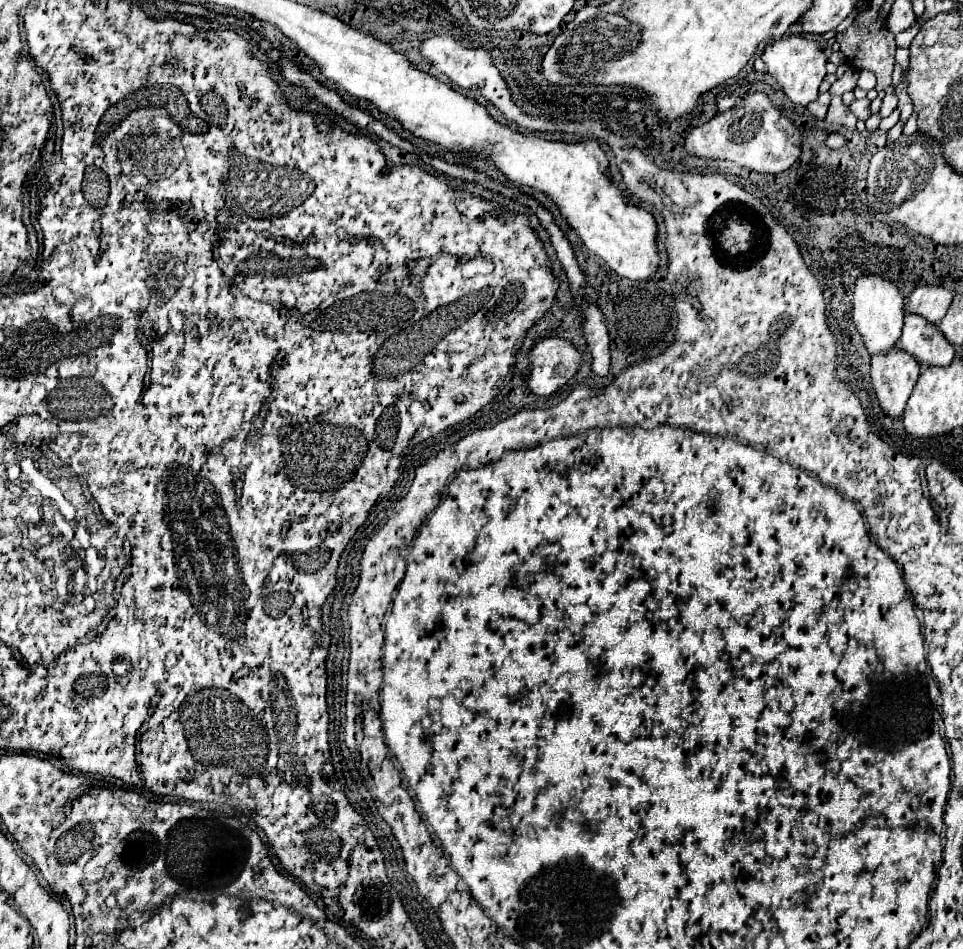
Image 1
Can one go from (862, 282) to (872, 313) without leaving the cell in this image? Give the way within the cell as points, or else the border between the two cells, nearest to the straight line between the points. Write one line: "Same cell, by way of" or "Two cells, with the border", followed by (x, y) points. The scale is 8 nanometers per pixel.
Same cell, by way of (870, 298)

